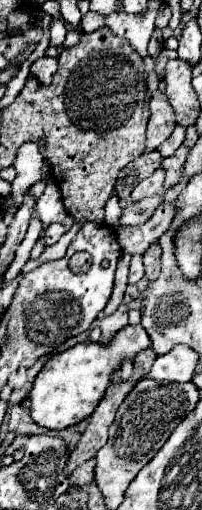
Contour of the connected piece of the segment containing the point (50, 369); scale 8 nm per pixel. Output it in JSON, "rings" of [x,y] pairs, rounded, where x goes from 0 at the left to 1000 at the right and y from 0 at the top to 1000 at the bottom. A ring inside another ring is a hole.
{"rings":[[[629,637],[569,657],[540,676],[421,669],[252,700],[193,727],[144,775],[153,822],[252,845],[302,845],[381,833],[470,806],[599,708],[658,704],[688,688],[728,680],[748,680],[728,649],[698,637]]]}

